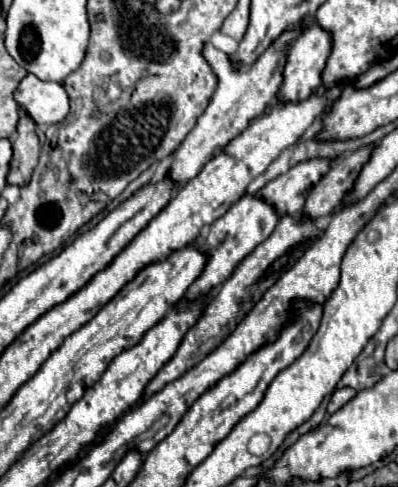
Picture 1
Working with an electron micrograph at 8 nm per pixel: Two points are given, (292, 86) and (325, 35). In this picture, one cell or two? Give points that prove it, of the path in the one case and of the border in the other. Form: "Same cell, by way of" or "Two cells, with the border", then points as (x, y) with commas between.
Same cell, by way of (313, 55)

